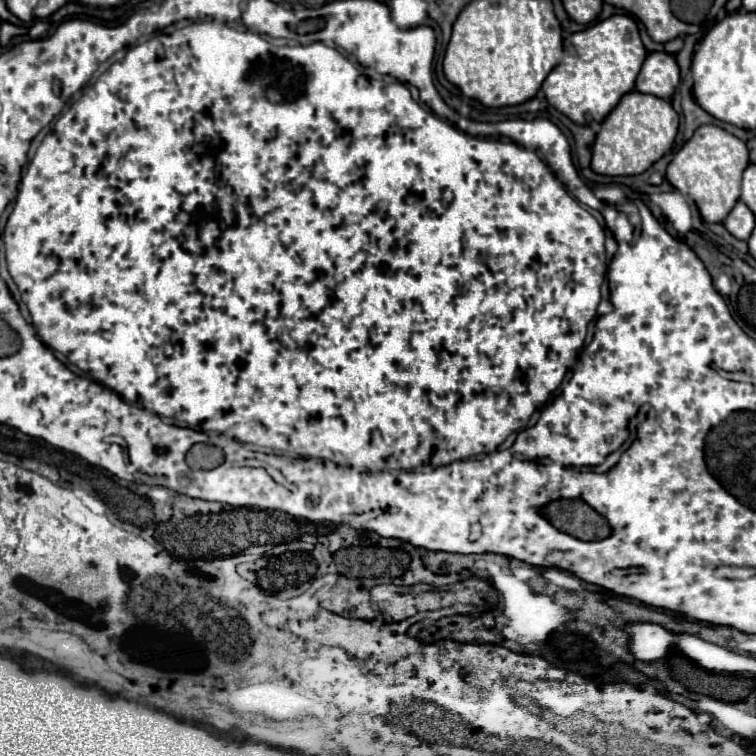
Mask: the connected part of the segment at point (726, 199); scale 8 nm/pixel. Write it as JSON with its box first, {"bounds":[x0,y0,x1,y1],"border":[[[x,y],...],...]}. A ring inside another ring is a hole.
{"bounds":[666,125,748,223],"border":[[[702,125],[674,155],[666,169],[666,179],[684,197],[690,197],[696,203],[702,221],[722,223],[740,197],[740,181],[748,163],[748,147],[744,141],[716,125]]]}

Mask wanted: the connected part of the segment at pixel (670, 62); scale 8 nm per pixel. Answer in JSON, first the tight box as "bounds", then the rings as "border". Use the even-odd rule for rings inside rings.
{"bounds":[636,53,680,99],"border":[[[648,53],[640,75],[636,79],[636,91],[670,99],[680,83],[680,71],[676,59],[668,53]]]}

